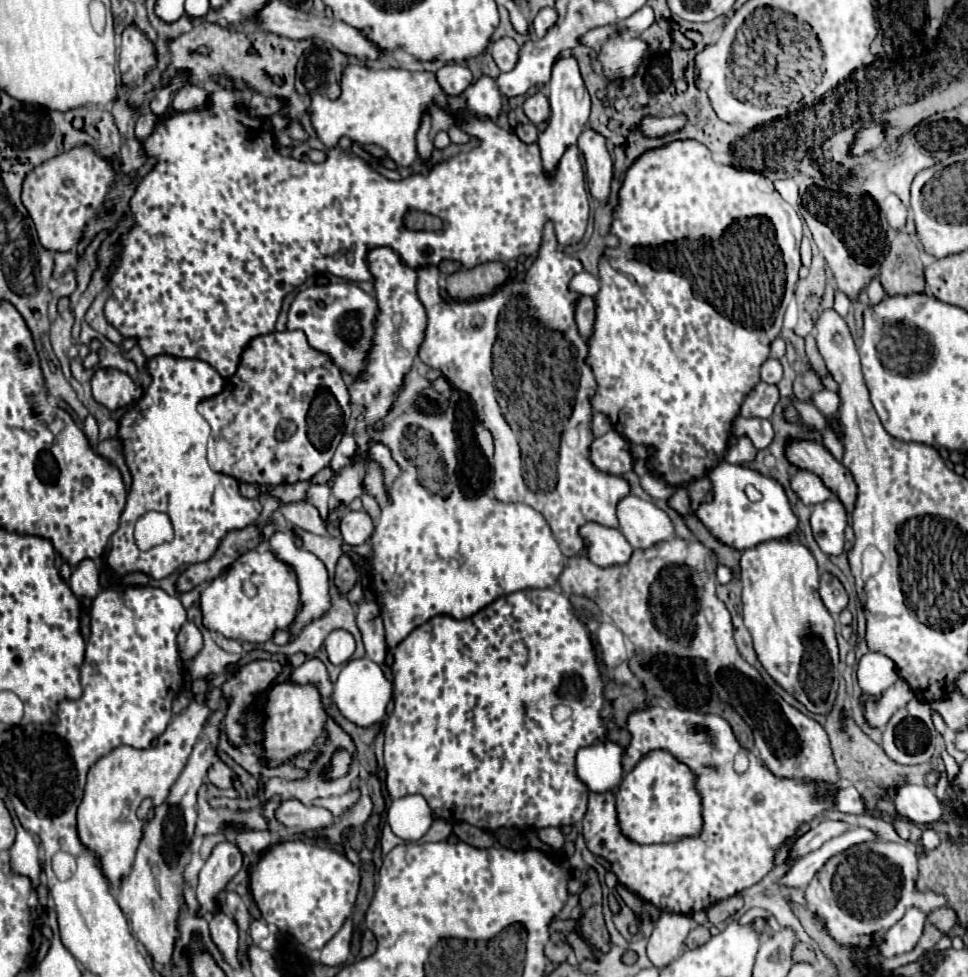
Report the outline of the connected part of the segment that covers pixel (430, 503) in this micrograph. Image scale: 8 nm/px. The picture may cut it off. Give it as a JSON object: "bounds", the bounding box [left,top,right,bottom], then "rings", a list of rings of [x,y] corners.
{"bounds":[364,407,564,649],"rings":[[[412,407],[406,415],[388,425],[388,429],[378,431],[374,439],[388,445],[392,449],[392,457],[402,467],[400,477],[386,491],[382,483],[382,469],[374,461],[364,463],[364,491],[372,495],[382,509],[370,543],[374,547],[374,575],[384,581],[388,591],[382,595],[382,617],[386,627],[386,643],[390,649],[394,649],[412,629],[420,627],[434,615],[466,619],[502,595],[532,587],[556,585],[558,575],[564,569],[564,555],[552,537],[548,523],[538,511],[522,503],[500,503],[488,495],[468,499],[456,487],[454,477],[444,467],[456,465],[458,437],[452,421],[448,421],[444,415],[424,415]]]}

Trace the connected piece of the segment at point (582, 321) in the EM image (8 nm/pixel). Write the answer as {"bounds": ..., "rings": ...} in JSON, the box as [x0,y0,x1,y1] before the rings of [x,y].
{"bounds":[576,297,594,339],"rings":[[[580,297],[576,303],[576,327],[578,333],[588,339],[592,335],[592,325],[594,325],[594,299],[592,297]]]}

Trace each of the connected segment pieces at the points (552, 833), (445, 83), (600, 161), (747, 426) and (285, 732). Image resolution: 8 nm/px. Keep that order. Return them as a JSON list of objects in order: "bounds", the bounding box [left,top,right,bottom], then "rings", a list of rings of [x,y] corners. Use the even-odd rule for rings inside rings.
[{"bounds":[536,827,564,849],"rings":[[[546,827],[546,829],[536,829],[536,835],[542,843],[554,847],[554,849],[560,849],[564,845],[564,835],[560,829],[556,827]]]},{"bounds":[436,63,472,95],"rings":[[[450,63],[450,65],[444,65],[442,69],[438,69],[436,79],[438,79],[438,85],[442,87],[442,91],[446,91],[446,95],[460,95],[472,83],[472,73],[466,65]]]},{"bounds":[578,125,612,201],"rings":[[[590,125],[578,137],[578,149],[586,159],[586,177],[588,187],[594,199],[606,201],[610,193],[610,179],[612,179],[612,159],[606,149],[606,139]]]},{"bounds":[732,417,774,449],"rings":[[[736,417],[733,423],[732,434],[736,437],[746,435],[752,443],[756,443],[756,449],[766,449],[772,439],[774,439],[774,429],[770,425],[768,419],[744,419],[744,417]]]},{"bounds":[260,681,328,767],"rings":[[[292,681],[274,683],[266,695],[262,713],[264,713],[264,723],[262,723],[264,739],[260,741],[260,749],[264,751],[268,767],[290,763],[296,755],[310,749],[320,749],[328,741],[328,731],[326,731],[328,715],[322,707],[320,693],[312,683],[306,685],[298,685]]]}]

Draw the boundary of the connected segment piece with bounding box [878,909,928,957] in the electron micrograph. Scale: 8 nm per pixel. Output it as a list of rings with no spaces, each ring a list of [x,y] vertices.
[[[908,909],[906,915],[894,927],[890,927],[890,931],[886,931],[886,935],[882,937],[882,943],[878,947],[880,955],[894,957],[912,951],[922,935],[926,917],[928,915],[920,909]]]

